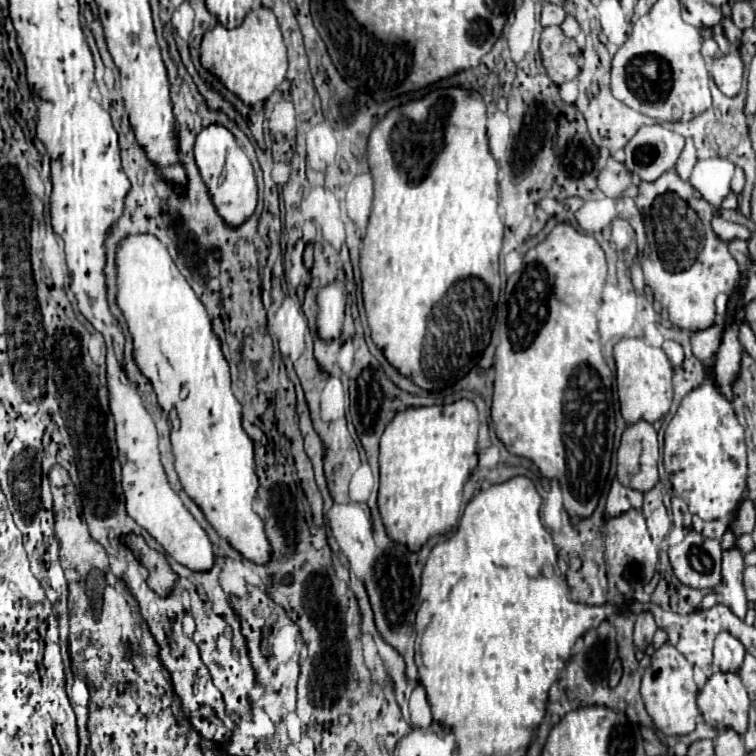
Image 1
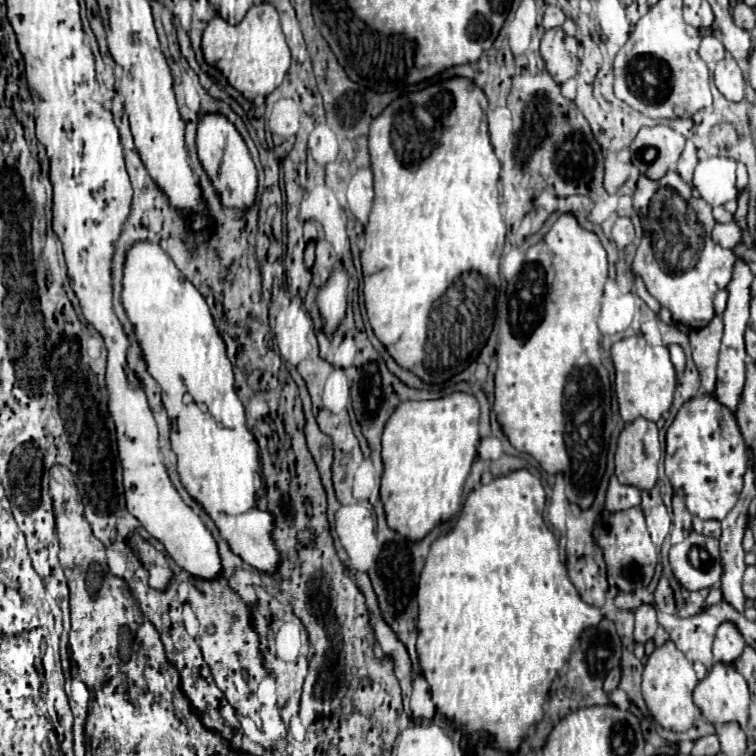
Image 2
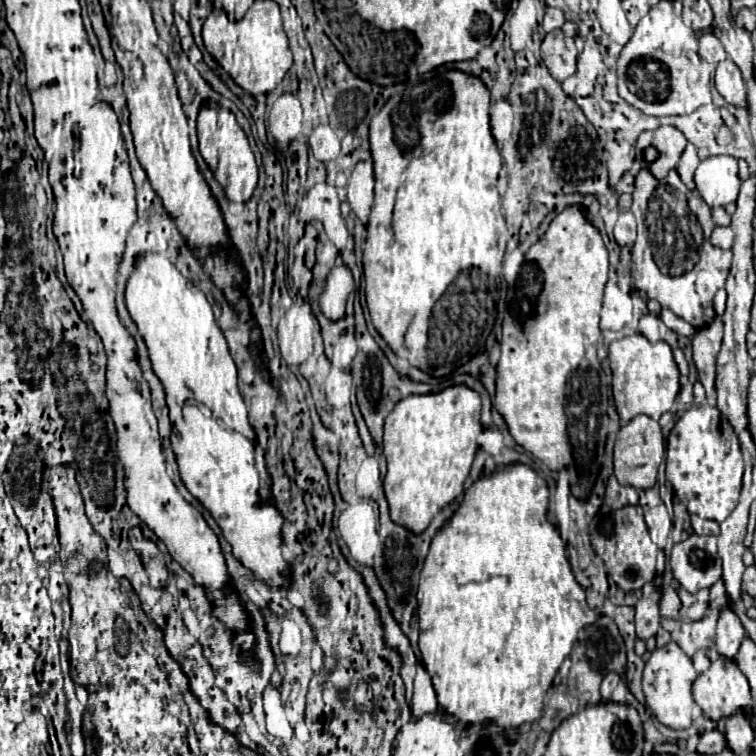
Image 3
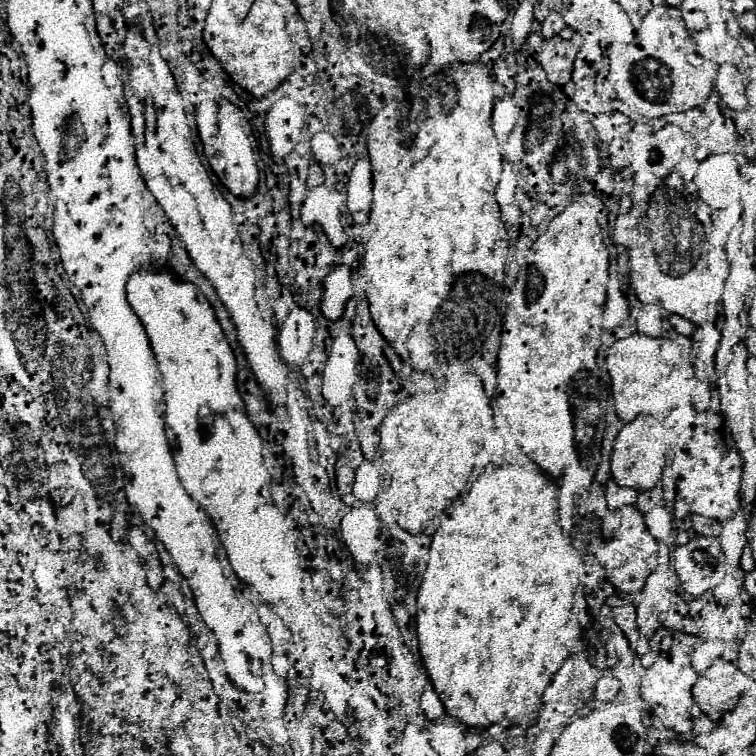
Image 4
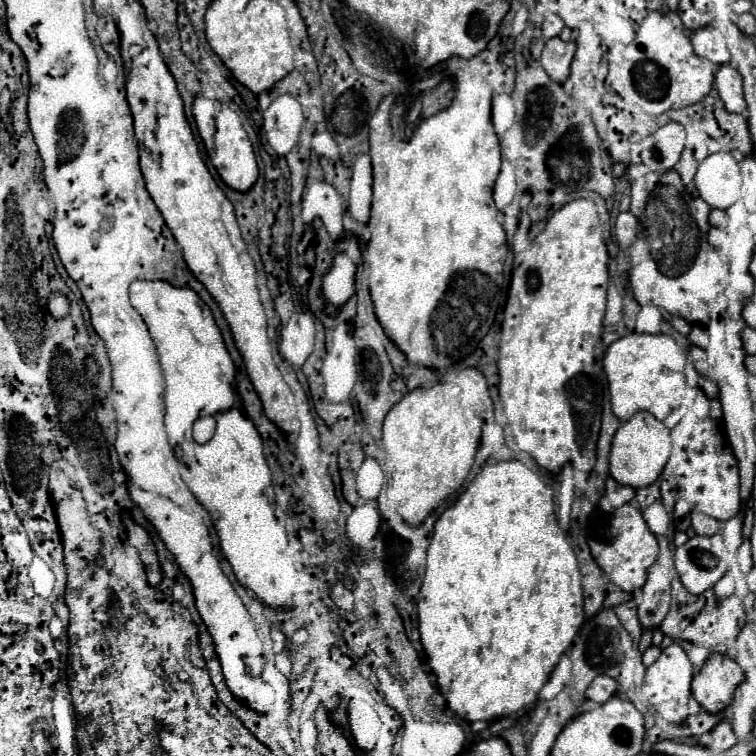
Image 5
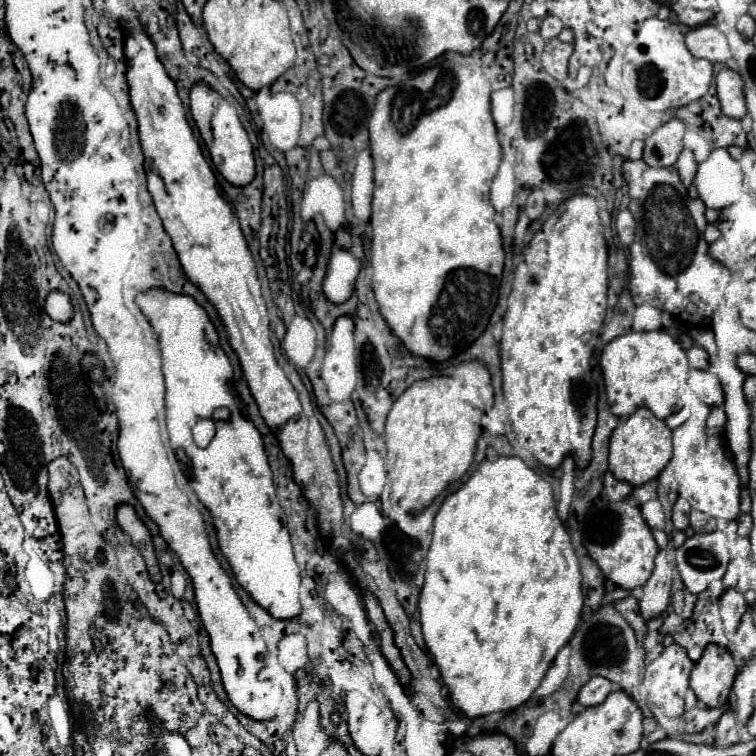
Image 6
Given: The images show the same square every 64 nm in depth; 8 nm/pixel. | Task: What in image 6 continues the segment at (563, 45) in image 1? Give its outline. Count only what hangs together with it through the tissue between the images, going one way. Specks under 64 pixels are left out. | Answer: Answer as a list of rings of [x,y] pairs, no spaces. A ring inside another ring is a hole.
[[[552,38],[550,42],[546,42],[544,54],[542,54],[544,70],[562,82],[568,76],[568,58],[572,50],[574,50],[574,44],[566,44],[558,38]]]

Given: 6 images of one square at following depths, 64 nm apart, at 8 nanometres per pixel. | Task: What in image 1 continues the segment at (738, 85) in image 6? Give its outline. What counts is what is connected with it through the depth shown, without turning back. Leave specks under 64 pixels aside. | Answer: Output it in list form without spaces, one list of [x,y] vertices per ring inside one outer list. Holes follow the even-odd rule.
[[[732,52],[728,56],[722,56],[712,66],[712,78],[722,94],[726,96],[738,96],[742,88],[744,78],[744,64],[740,60],[738,52]]]

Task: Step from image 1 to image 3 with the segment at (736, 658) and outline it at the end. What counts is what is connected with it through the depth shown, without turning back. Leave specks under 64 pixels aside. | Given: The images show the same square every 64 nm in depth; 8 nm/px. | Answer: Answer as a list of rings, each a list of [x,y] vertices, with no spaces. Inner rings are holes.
[[[724,608],[718,616],[718,624],[716,624],[716,636],[714,636],[714,648],[716,652],[724,658],[724,660],[732,660],[738,652],[738,646],[742,644],[742,640],[746,638],[746,632],[738,620],[738,616]]]

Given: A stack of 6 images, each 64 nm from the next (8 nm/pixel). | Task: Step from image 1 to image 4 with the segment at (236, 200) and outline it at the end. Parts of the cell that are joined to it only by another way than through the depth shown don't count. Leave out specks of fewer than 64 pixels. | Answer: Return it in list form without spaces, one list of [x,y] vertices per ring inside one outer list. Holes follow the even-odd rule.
[[[200,102],[196,106],[196,126],[200,132],[200,140],[204,144],[208,162],[212,164],[216,174],[222,178],[224,186],[236,196],[250,194],[258,180],[258,164],[254,158],[250,140],[244,128],[240,126],[234,110],[228,106],[220,106],[216,102]]]

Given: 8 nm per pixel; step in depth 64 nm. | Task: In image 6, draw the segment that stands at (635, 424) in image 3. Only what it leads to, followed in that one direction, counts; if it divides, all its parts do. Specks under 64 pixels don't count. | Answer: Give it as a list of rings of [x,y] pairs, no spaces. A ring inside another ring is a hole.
[[[638,408],[612,432],[608,464],[610,472],[618,480],[630,482],[632,486],[646,484],[664,470],[670,458],[672,458],[672,430],[666,426],[664,420],[658,420],[648,408]]]

